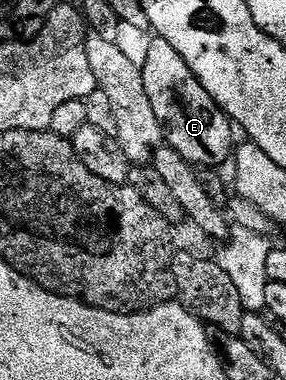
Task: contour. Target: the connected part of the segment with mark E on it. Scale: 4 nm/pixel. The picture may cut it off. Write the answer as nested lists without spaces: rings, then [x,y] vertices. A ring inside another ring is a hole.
[[[152,37],[149,56],[141,69],[145,80],[145,96],[149,96],[149,104],[153,104],[153,116],[157,116],[161,124],[166,145],[181,152],[181,156],[185,156],[185,160],[196,168],[215,168],[220,165],[218,162],[226,158],[228,161],[236,145],[233,123],[215,103],[213,96],[205,92],[189,64],[181,60],[181,52],[177,52],[169,40]]]

